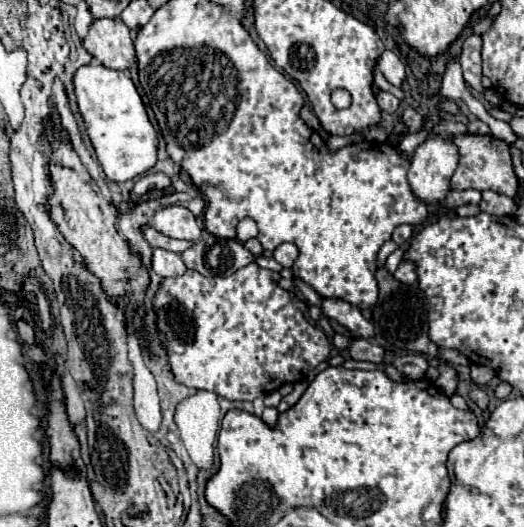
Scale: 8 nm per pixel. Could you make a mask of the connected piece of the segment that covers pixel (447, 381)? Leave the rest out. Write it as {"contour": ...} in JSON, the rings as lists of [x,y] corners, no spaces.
{"contour":[[[447,363],[440,365],[438,370],[440,375],[435,381],[435,386],[441,389],[447,397],[451,397],[457,389],[457,372]]]}

